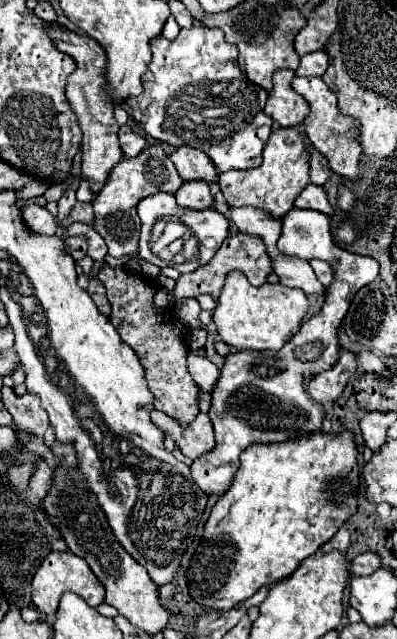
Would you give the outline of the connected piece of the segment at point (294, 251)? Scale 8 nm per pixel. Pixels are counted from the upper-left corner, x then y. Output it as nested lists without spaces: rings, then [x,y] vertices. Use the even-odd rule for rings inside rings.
[[[293,208],[281,220],[281,236],[277,248],[283,256],[297,256],[301,260],[325,260],[333,268],[333,284],[325,294],[321,312],[301,324],[299,332],[277,352],[273,350],[241,350],[229,354],[221,374],[211,390],[209,416],[215,428],[215,448],[201,454],[191,464],[191,476],[207,494],[225,494],[231,486],[233,474],[239,468],[239,454],[253,442],[283,442],[301,434],[321,430],[325,410],[317,404],[305,384],[309,376],[329,370],[339,356],[337,328],[347,314],[353,294],[379,274],[379,262],[369,256],[359,256],[339,248],[331,236],[329,216],[315,210]]]

